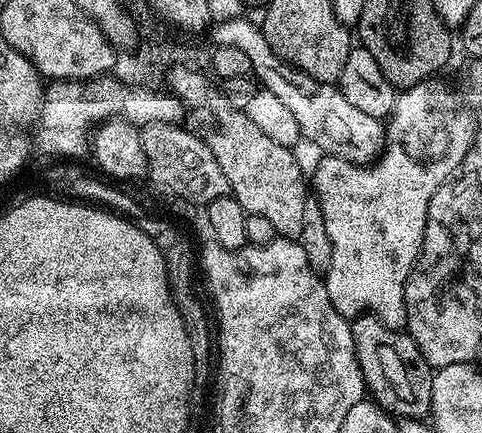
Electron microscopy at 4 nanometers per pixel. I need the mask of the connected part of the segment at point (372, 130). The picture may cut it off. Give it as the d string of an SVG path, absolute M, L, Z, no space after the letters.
M241 16L232 21L220 22L210 30L209 37L212 37L212 42L215 45L232 45L248 57L254 80L262 88L273 91L273 95L277 95L277 99L281 99L281 103L285 103L285 107L289 107L293 119L297 119L300 134L306 140L308 137L317 148L323 149L319 151L346 161L352 161L355 165L372 164L382 154L387 144L387 131L384 122L373 115L365 115L365 111L353 107L353 103L349 103L349 99L345 99L345 95L341 95L341 91L334 84L322 85L317 79L300 73L292 65L286 65L276 53L272 53L269 43L263 37L262 28L256 22L254 25L253 22L247 20L246 16Z

